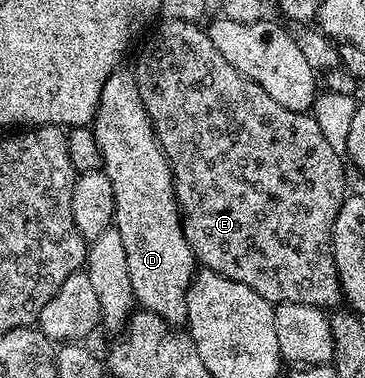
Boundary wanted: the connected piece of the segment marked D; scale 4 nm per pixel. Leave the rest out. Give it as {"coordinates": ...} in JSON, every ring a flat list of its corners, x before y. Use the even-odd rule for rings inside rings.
{"coordinates":[[120,67,112,75,108,75,108,83,104,83,104,91,100,91,100,103,94,112,92,130,95,135,99,154,102,157,101,170,108,175,112,183,112,195,114,196,114,224,113,228,120,231,120,239,124,239,124,255,128,255,128,279,132,279,132,291,135,302,141,308,150,313,155,313,160,319,166,321,171,327,182,327,186,323,186,292,194,279,196,262,192,247,188,247,188,239,182,230,182,215,178,212,178,201,174,198,174,176,170,170,164,151,158,146,158,140,154,138,154,128,148,119,148,111,144,111,144,99,140,99,140,91,136,87,136,79,129,68]]}

